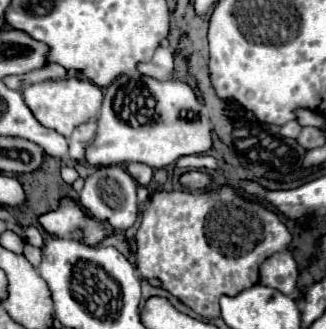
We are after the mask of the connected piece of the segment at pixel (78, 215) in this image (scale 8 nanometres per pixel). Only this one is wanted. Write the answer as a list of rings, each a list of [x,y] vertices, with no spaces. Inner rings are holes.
[[[67,198],[59,210],[51,210],[51,214],[43,214],[39,218],[39,224],[45,232],[57,238],[75,238],[87,246],[101,246],[105,238],[111,234],[117,234],[117,230],[111,230],[107,222],[99,222],[99,218],[91,218],[79,206],[77,200]]]

